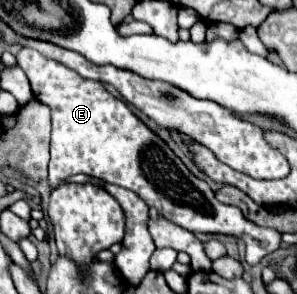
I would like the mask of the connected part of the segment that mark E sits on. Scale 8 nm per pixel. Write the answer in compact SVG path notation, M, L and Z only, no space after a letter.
M22 48L16 54L16 60L32 84L34 98L52 110L52 158L48 176L52 188L66 178L84 172L136 192L150 208L156 208L160 216L192 233L230 234L240 238L246 244L245 261L248 264L249 256L255 256L255 251L278 249L281 244L278 230L256 226L246 220L236 206L218 202L212 188L204 180L198 180L168 144L158 138L124 100L112 96L100 82L86 80L64 64L48 60L30 48Z

